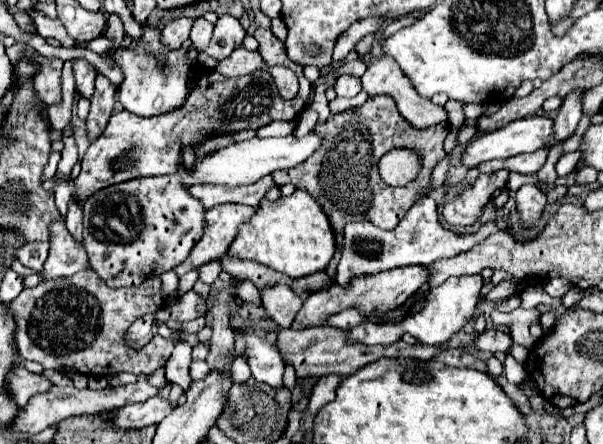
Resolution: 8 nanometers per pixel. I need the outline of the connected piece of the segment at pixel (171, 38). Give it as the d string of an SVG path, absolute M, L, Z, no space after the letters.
M180 18L180 20L174 20L174 22L166 24L160 32L162 46L168 48L168 50L180 48L182 42L188 38L190 28L192 28L192 18Z

